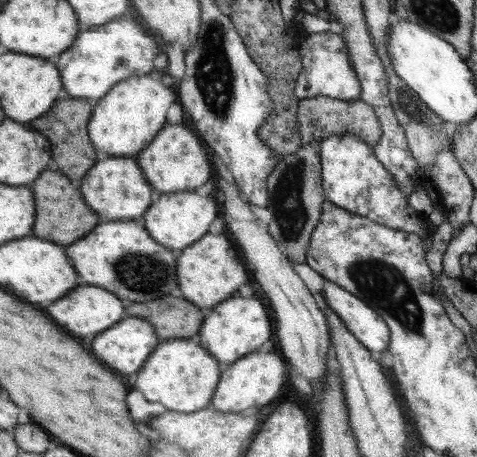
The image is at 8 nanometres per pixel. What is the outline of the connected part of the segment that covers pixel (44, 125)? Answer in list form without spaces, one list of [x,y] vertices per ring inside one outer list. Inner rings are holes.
[[[88,99],[59,100],[45,117],[29,123],[30,127],[41,132],[51,141],[53,154],[51,166],[60,170],[62,174],[68,175],[70,179],[77,183],[101,158],[88,133],[92,116],[93,103]]]

